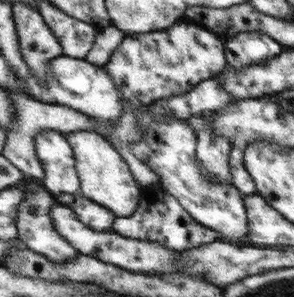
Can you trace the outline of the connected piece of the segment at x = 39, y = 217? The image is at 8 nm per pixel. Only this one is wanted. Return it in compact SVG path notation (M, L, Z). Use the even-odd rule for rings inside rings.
M26 179L21 182L28 192L28 199L22 204L18 227L20 228L19 239L25 242L28 250L33 249L50 258L53 262L61 264L75 260L81 252L71 243L67 242L65 236L59 233L58 227L54 225L53 208L57 202L57 196L52 193L43 182Z

